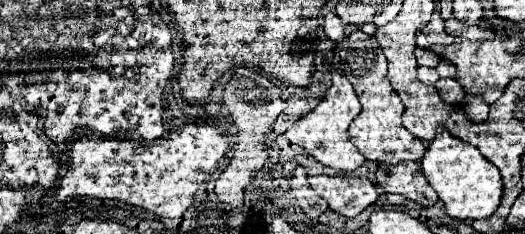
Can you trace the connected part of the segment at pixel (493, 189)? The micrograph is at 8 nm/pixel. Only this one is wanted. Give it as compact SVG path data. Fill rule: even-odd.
M443 128L437 130L435 140L429 144L421 160L421 170L431 188L439 194L441 202L445 204L445 212L451 218L487 218L501 202L501 176L497 166L493 166L475 146L451 136Z

